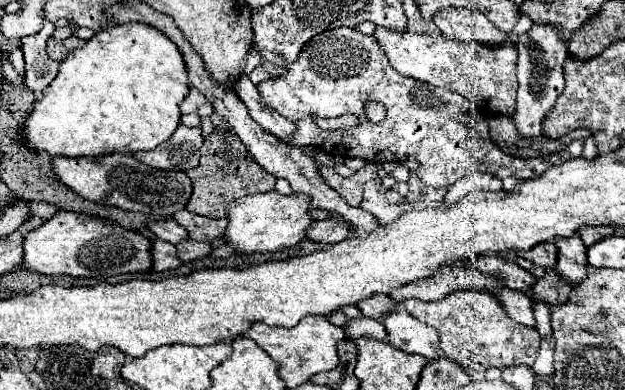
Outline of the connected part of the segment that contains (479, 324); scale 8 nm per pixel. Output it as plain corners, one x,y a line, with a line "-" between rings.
455,290
437,302
423,302
407,298
405,310
435,328
441,338
443,356
467,368
469,372
485,372
487,368
505,368
527,364
533,366
539,352
539,332
535,328
521,326
509,318
499,298
487,290

